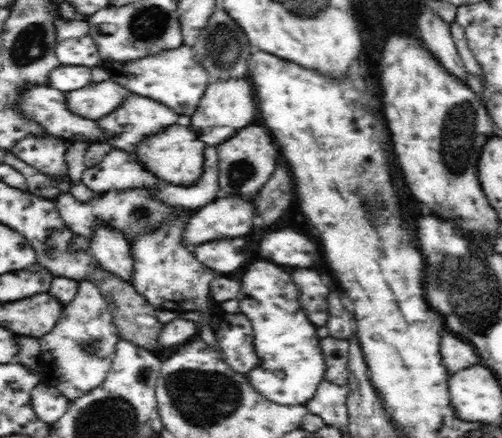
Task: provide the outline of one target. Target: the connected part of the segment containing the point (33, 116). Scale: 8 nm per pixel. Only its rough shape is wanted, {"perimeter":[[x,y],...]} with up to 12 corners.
{"perimeter":[[34,84],[17,107],[51,136],[108,140],[97,120],[67,109],[65,92]]}

